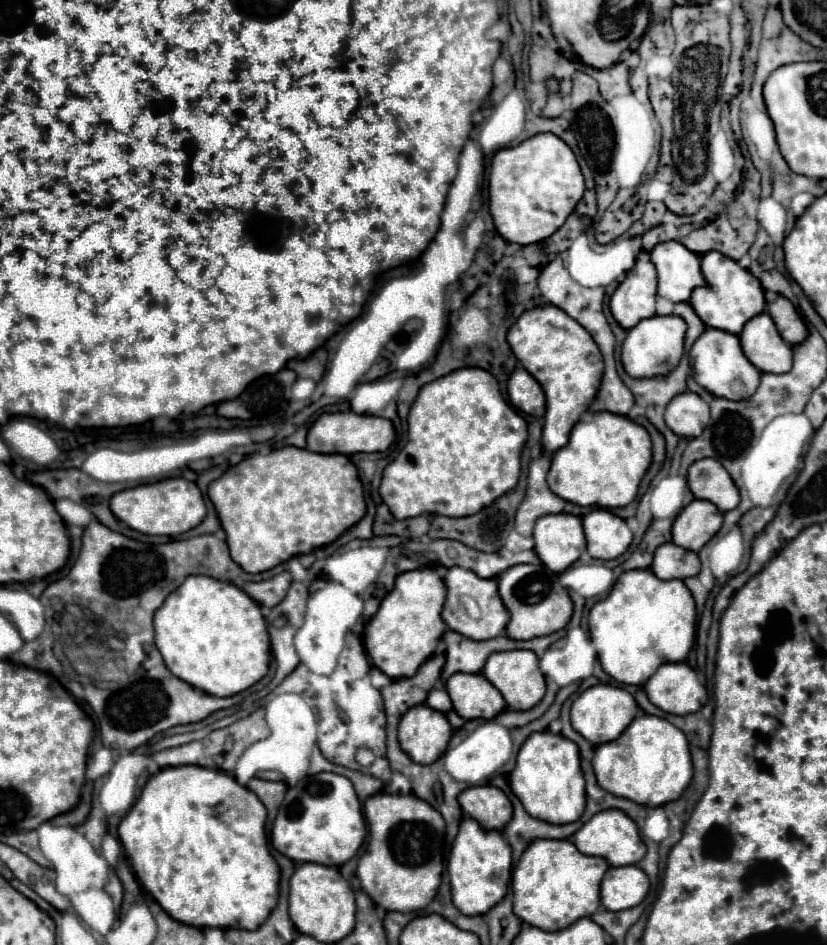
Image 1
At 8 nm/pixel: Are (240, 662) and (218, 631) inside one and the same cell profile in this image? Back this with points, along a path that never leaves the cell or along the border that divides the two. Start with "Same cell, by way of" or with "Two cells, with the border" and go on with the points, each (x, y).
Same cell, by way of (230, 645)

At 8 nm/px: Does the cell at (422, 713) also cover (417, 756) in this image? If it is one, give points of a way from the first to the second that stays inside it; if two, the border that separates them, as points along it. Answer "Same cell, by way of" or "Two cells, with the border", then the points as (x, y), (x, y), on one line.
Same cell, by way of (422, 735)

